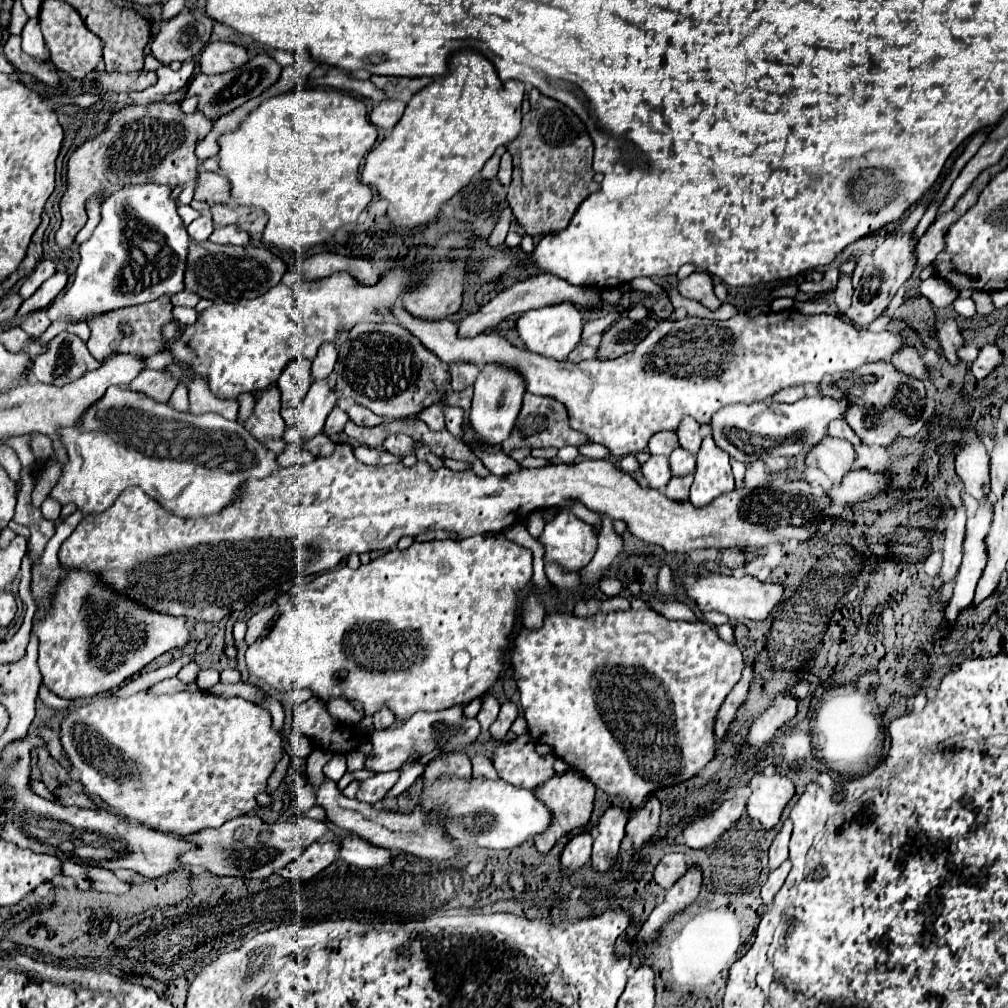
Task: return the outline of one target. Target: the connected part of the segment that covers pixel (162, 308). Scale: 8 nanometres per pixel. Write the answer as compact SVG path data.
M160 296L148 304L140 306L126 306L124 310L112 310L112 314L100 314L100 318L92 318L88 322L92 336L88 340L88 350L96 360L108 358L116 352L130 352L130 354L148 354L148 350L160 350L162 334L160 328L172 320L172 302L170 296Z

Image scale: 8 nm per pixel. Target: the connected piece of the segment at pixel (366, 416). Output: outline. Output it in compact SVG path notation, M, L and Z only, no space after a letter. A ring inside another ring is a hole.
M356 404L348 410L348 416L350 416L350 420L352 420L354 424L358 424L358 426L376 426L376 424L382 424L382 422L384 422L382 416L372 414L368 408L356 406Z

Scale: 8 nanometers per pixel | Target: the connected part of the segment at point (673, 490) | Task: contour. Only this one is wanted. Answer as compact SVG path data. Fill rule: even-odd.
M688 474L688 476L674 476L668 486L666 486L666 496L668 498L676 498L676 502L686 502L688 500L688 490L692 486L692 480L694 476Z

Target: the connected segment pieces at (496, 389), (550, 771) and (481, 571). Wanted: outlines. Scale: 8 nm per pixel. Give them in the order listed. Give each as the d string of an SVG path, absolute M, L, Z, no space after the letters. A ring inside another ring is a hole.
M488 364L482 368L474 384L474 398L470 408L470 426L478 442L484 442L486 446L498 446L512 434L512 428L520 414L524 392L526 392L524 380L516 372L506 370L504 366L498 364Z
M518 736L512 742L502 742L496 748L492 762L502 780L526 790L536 790L556 774L556 758L552 754L538 756L530 736Z
M502 532L500 534L482 534L482 536L472 536L466 540L432 540L432 542L414 542L406 550L388 550L374 558L368 564L362 564L358 570L350 570L348 566L336 568L330 572L324 572L316 576L312 582L299 586L294 584L290 592L283 593L278 598L278 612L272 622L270 632L256 640L252 646L246 650L246 666L252 676L262 680L274 690L294 690L294 688L308 688L316 698L322 702L334 700L334 698L344 698L350 702L358 702L364 710L362 720L358 722L358 732L364 736L370 736L374 732L374 714L380 712L382 708L388 708L394 712L398 722L406 722L414 712L426 710L426 712L436 712L444 710L454 704L468 704L472 698L488 692L496 680L500 678L502 666L504 666L504 654L510 644L510 634L514 632L518 624L518 608L520 608L520 592L526 590L528 582L532 578L532 552L528 548L522 548L514 542L510 542ZM456 654L458 660L462 660L462 666L456 664Z

